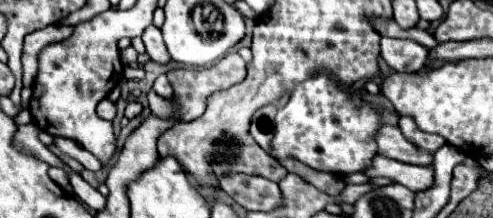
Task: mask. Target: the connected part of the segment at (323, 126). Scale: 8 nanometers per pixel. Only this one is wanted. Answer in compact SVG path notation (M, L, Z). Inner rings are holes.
M314 75L302 81L290 95L288 103L276 113L274 139L270 141L270 157L278 163L292 157L300 163L332 173L332 175L350 175L366 171L372 165L372 159L378 155L374 137L382 127L380 113L370 107L366 101L356 105L350 99L350 93L338 87L326 75Z

